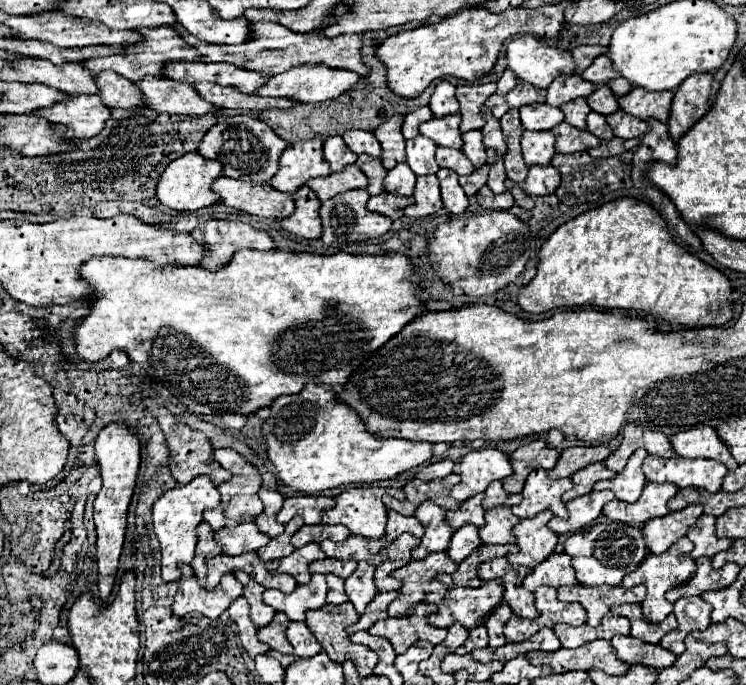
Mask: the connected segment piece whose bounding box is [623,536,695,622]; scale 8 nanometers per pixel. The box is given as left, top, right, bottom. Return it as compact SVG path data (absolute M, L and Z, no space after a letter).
M685 536L681 540L677 540L669 550L665 550L663 554L649 554L645 558L645 562L637 568L637 572L633 574L627 574L625 576L625 582L623 587L633 588L633 586L639 586L643 584L647 588L647 598L645 602L641 604L643 606L643 616L649 620L649 622L661 622L665 620L671 612L673 612L673 606L665 600L665 592L673 586L679 586L683 582L687 582L693 574L695 574L695 562L693 558L689 556L689 552L693 550L693 542Z

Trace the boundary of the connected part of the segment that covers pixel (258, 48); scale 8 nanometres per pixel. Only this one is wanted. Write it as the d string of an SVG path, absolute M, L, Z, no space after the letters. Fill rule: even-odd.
M253 22L249 24L249 40L237 46L225 46L225 44L205 44L199 38L191 36L181 24L173 24L173 28L179 32L181 38L189 46L195 46L199 50L199 56L203 62L227 62L233 66L241 66L243 70L255 70L263 76L277 76L293 66L303 64L325 64L329 68L339 70L351 70L355 74L367 74L363 62L361 62L361 34L341 34L337 38L321 38L313 32L297 34L291 30L285 30L283 26L275 22Z

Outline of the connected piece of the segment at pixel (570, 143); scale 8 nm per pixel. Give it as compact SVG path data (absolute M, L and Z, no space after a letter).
M561 122L553 128L553 134L557 138L555 142L555 150L561 154L573 154L573 152L583 152L589 148L599 146L599 140L589 134L587 130L577 130L573 126L569 126L567 122Z

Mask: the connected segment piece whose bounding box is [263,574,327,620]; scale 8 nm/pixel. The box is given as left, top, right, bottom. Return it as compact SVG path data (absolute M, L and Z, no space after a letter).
M313 574L311 582L297 586L291 594L285 594L281 590L265 590L263 600L277 612L285 612L291 620L305 620L307 610L317 610L327 604L325 596L327 596L325 576Z

